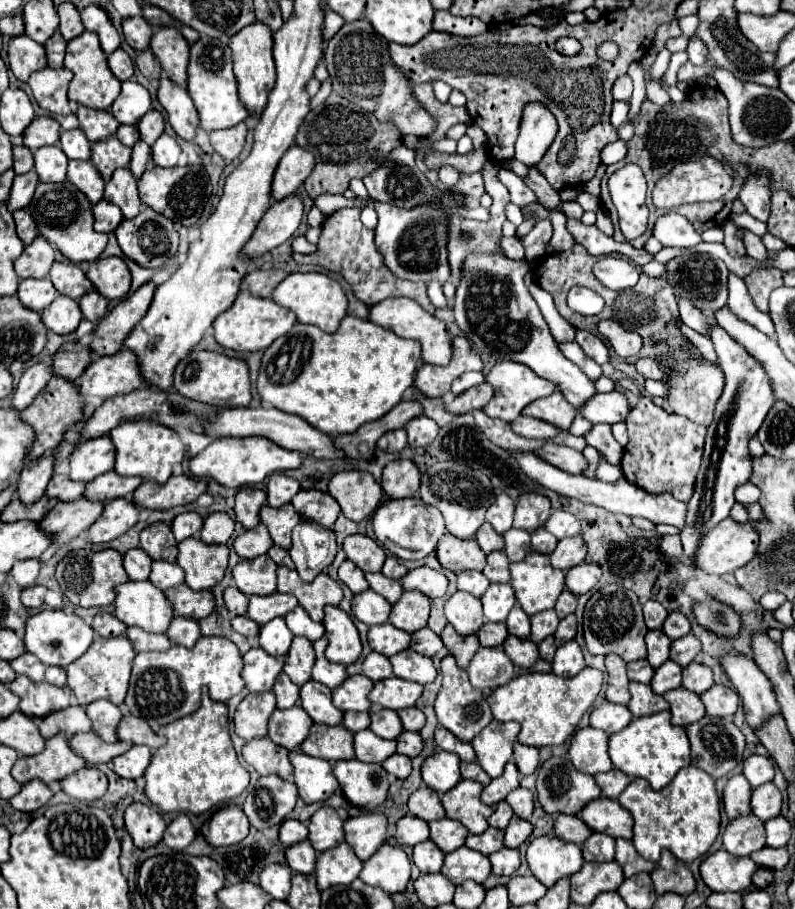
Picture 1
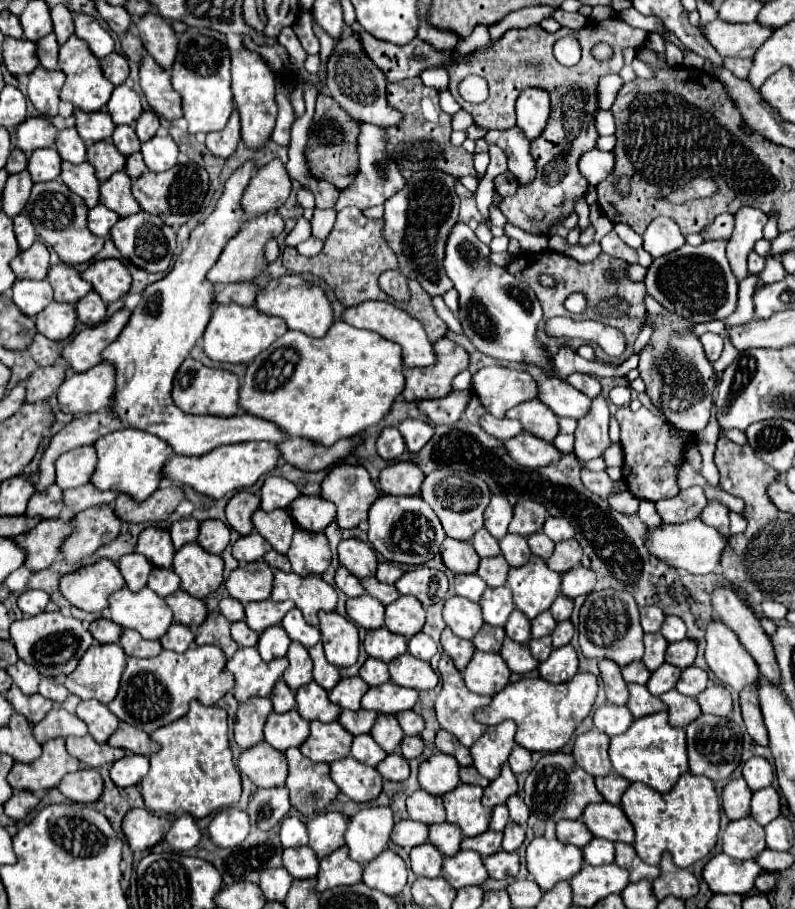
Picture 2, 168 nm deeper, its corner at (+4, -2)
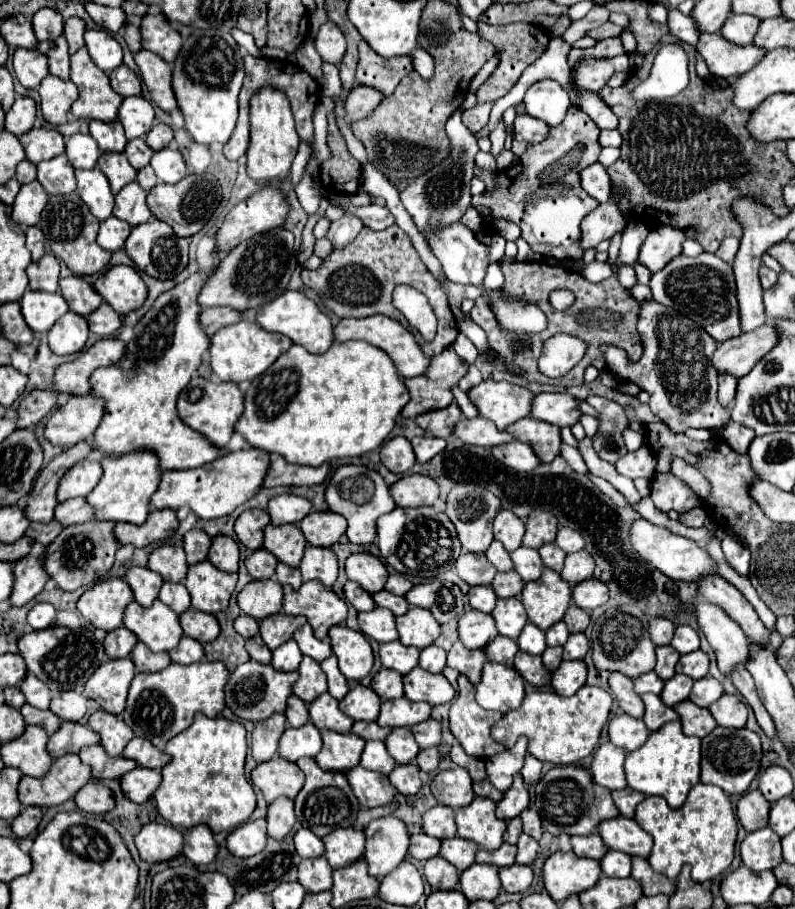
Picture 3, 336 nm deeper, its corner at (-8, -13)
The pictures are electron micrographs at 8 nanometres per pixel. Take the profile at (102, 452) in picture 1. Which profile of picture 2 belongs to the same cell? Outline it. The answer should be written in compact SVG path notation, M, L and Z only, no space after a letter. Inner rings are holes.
M81 446L71 452L65 452L57 460L57 480L55 484L63 490L83 486L91 480L93 470L97 468L97 452L93 446Z

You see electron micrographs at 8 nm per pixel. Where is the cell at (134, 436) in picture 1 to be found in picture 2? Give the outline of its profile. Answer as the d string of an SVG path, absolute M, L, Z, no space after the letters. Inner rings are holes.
M123 428L99 438L95 442L95 450L97 450L99 462L97 462L95 474L91 476L91 484L97 486L99 490L119 490L123 494L133 496L139 502L149 498L157 490L163 478L161 468L165 466L165 460L173 456L173 448L169 448L165 440L135 428Z

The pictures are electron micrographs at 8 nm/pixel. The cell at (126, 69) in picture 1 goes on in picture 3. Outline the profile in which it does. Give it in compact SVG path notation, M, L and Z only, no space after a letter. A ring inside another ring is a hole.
M119 65L117 69L113 69L109 73L111 79L111 87L121 95L121 97L131 97L131 95L141 95L141 81L137 79L137 75L127 67L127 65Z

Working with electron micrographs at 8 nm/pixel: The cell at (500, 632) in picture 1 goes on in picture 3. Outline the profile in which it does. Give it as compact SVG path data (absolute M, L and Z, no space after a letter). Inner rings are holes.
M497 635L487 647L485 647L485 653L487 653L487 659L489 661L495 661L495 663L503 663L507 667L513 667L513 657L517 653L517 643L513 639L505 639L503 635Z

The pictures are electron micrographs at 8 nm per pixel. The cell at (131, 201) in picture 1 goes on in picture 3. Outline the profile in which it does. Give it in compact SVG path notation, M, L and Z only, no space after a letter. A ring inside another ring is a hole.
M129 183L121 193L115 195L115 209L113 215L121 221L127 221L129 225L141 225L147 223L151 217L151 211L145 203L147 191L141 189L137 183Z

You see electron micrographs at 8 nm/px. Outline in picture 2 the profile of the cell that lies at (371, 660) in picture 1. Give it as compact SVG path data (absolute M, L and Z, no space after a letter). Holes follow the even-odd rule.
M367 658L367 662L359 668L359 676L369 684L369 686L377 686L389 680L389 672L387 672L387 664L383 660L377 658Z

